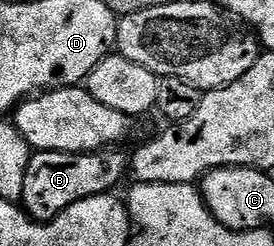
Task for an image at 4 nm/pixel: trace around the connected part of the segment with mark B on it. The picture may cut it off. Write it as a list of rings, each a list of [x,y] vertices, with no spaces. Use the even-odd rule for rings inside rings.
[[[111,147],[100,149],[93,153],[66,153],[65,151],[36,152],[28,163],[28,169],[25,171],[24,189],[21,198],[22,208],[27,216],[33,218],[34,221],[49,222],[57,215],[64,213],[73,203],[83,201],[87,197],[96,197],[102,193],[111,193],[114,190],[114,185],[123,176],[126,178],[129,173],[128,154],[126,152],[124,154],[115,152],[119,151]]]

